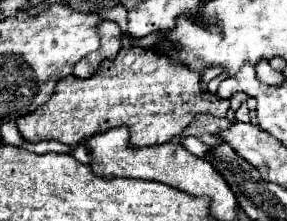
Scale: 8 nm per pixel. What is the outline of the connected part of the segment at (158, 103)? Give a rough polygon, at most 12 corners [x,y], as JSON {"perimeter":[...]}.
{"perimeter":[[128,46],[88,80],[60,80],[16,120],[28,142],[72,146],[128,124],[166,144],[230,102],[186,64]]}

